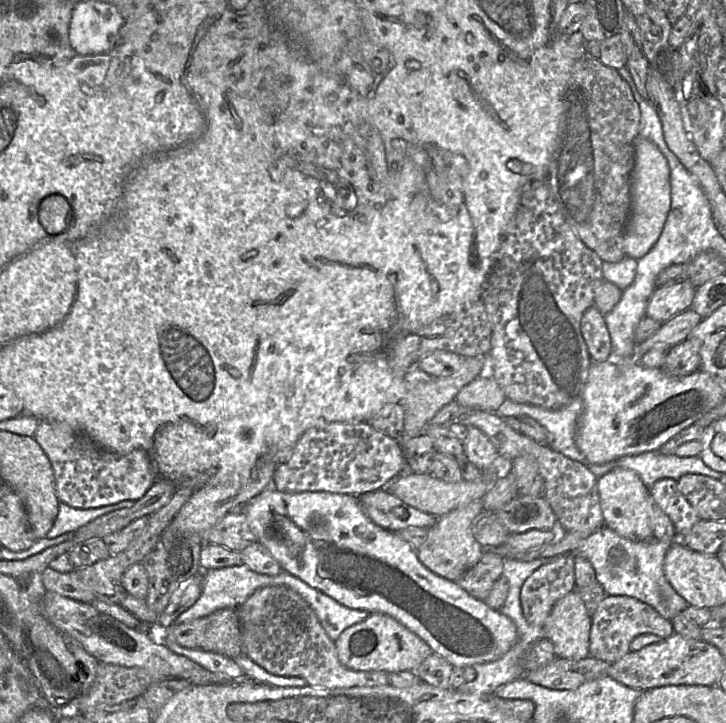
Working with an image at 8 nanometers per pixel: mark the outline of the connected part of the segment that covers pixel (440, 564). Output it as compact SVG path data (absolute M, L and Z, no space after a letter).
M479 499L437 518L435 524L427 529L425 542L416 550L421 563L440 577L451 581L458 580L482 557L484 548L472 532L473 521L482 511L482 500Z

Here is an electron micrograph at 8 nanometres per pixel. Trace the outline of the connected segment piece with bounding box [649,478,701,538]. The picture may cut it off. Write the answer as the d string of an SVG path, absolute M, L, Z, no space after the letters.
M671 478L657 480L649 488L652 500L669 516L677 537L682 538L701 518Z

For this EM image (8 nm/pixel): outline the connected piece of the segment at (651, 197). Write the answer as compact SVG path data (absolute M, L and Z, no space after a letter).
M638 135L631 177L631 212L623 235L626 257L640 259L659 238L670 208L670 172L666 158L650 140Z

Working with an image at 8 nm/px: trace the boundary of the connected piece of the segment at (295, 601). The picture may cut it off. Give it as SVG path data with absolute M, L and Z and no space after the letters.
M286 586L256 590L237 607L243 655L277 676L299 677L312 687L349 688L389 684L389 673L351 670L338 659L336 644L329 638L309 604Z

